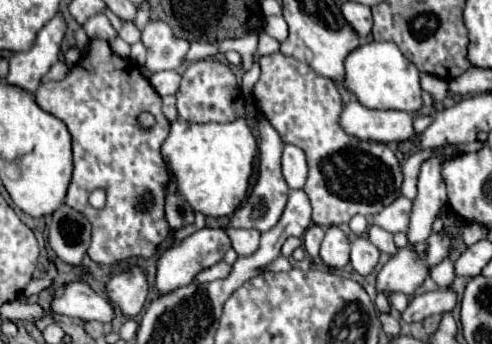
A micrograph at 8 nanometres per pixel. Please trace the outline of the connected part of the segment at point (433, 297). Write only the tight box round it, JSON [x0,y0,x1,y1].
[402,289,456,323]

